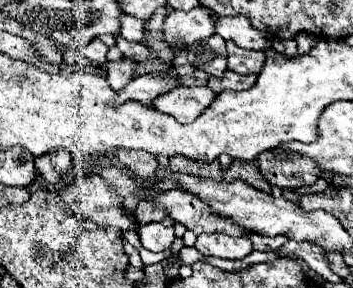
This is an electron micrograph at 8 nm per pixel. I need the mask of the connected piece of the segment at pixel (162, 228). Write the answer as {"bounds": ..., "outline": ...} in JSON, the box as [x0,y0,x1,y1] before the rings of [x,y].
{"bounds":[139,217,175,251],"outline":[[[165,217],[163,221],[153,221],[143,227],[139,227],[139,239],[141,245],[149,251],[165,251],[171,247],[175,233],[173,233],[175,221],[171,217]]]}

